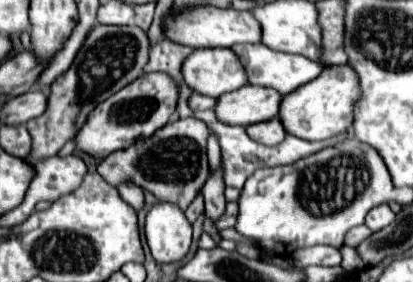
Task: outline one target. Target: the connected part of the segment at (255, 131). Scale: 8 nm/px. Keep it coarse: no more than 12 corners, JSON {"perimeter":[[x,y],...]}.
{"perimeter":[[278,118],[246,126],[254,142],[276,146],[286,130]]}

